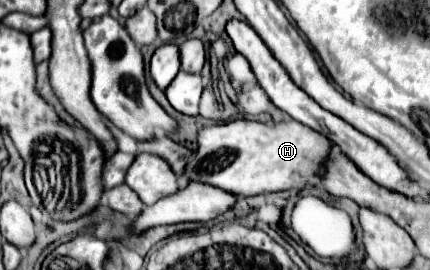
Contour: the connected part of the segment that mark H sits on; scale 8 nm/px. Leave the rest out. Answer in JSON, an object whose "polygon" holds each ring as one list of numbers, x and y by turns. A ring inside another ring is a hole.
{"polygon":[[232,120,200,130,198,144,200,150,190,162,194,166,186,166,184,178,188,182,206,182,238,196,272,194,308,186,312,180,324,176,326,160,336,152,336,146,328,138,296,120,276,122,274,128,254,120],[292,174,300,174,300,182,294,182]]}

